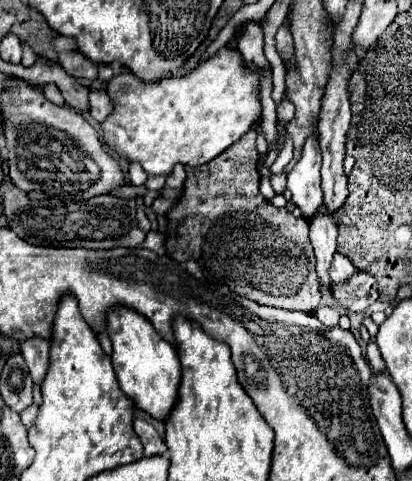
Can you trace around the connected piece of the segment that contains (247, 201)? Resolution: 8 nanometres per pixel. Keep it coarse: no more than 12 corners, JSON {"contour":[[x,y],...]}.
{"contour":[[256,131],[184,165],[166,251],[312,313],[310,221],[258,191]]}

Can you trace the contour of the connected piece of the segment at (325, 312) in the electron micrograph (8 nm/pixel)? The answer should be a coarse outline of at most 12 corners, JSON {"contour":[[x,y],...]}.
{"contour":[[320,307],[316,317],[324,325],[338,325],[340,311],[336,307]]}

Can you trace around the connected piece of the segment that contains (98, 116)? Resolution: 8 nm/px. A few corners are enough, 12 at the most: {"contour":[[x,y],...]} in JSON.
{"contour":[[90,91],[90,115],[102,123],[112,113],[106,91]]}

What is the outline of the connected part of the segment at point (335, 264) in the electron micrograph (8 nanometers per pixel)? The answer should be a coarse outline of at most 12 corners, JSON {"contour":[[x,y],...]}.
{"contour":[[334,255],[330,265],[332,283],[344,283],[352,277],[354,265],[348,257]]}

